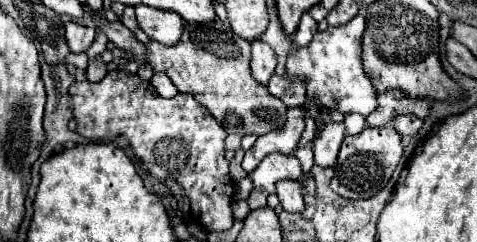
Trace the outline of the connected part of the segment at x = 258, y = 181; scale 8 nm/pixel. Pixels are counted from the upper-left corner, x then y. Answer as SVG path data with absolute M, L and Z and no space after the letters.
M267 154L259 166L247 174L255 188L265 190L267 194L275 192L277 180L297 180L301 176L301 166L295 156L285 154Z

